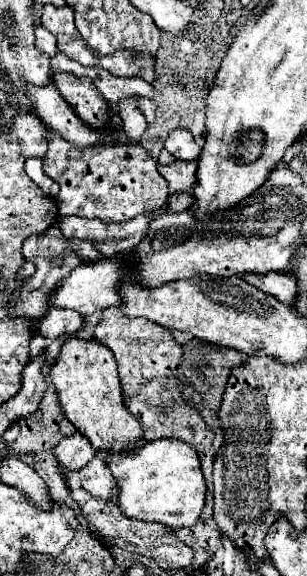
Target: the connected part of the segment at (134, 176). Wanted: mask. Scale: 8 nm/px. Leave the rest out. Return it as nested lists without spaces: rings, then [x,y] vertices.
[[[56,133],[48,135],[48,153],[44,157],[44,173],[52,177],[60,185],[60,193],[56,197],[60,215],[76,215],[86,219],[100,219],[104,223],[126,223],[140,213],[156,211],[166,203],[166,195],[170,193],[166,179],[158,173],[154,159],[142,145],[130,143],[130,147],[118,147],[106,143],[102,147],[90,147],[86,151],[78,151],[68,141],[58,137]]]

